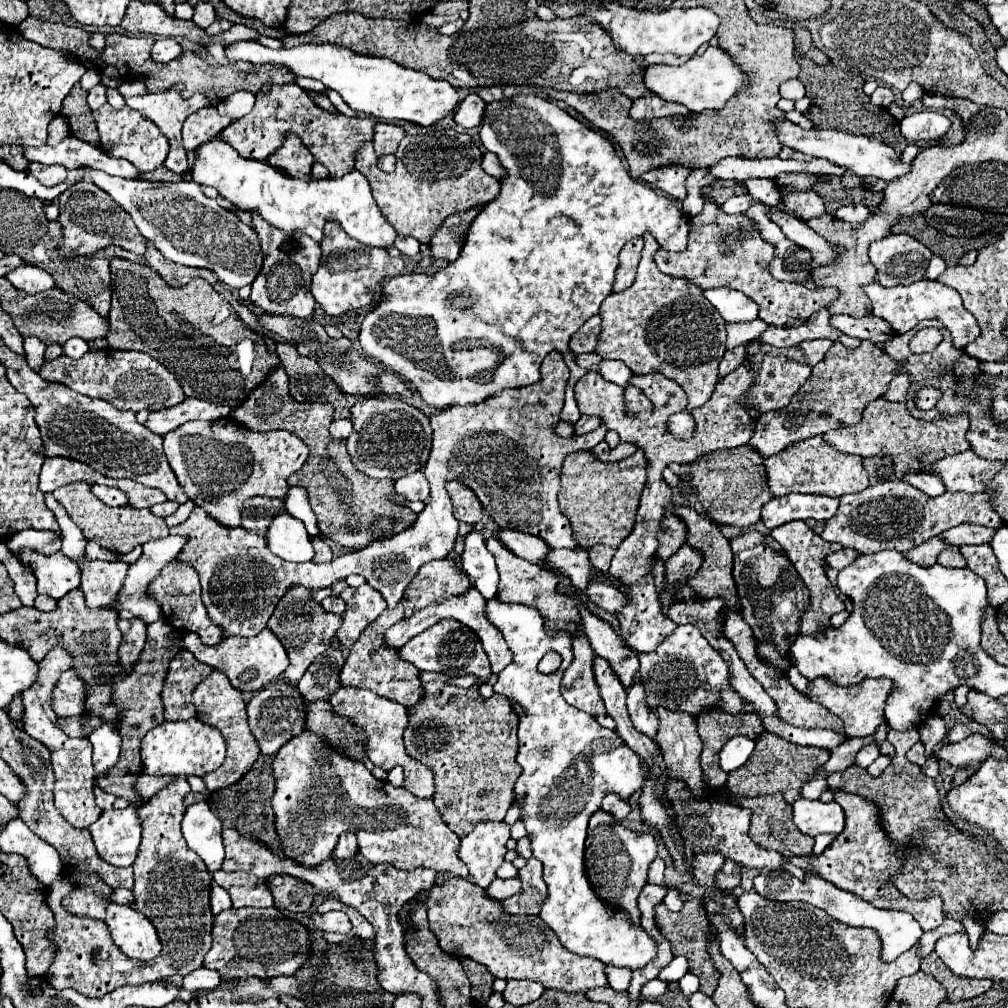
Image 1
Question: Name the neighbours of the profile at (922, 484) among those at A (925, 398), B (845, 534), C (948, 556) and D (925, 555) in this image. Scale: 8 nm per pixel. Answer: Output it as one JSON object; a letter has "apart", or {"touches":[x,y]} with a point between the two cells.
{"A":"apart","B":{"touches":[920,490]},"C":"apart","D":"apart"}

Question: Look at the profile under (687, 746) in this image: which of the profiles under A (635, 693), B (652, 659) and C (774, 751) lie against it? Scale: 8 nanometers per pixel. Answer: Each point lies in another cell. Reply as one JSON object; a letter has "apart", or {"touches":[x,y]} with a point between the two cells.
{"A":{"touches":[658,722]},"B":{"touches":[677,710]},"C":"apart"}

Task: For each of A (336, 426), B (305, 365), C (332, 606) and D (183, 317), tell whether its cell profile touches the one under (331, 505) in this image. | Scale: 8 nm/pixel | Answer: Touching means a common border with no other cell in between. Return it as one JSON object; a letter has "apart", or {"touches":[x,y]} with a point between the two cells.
{"A":{"touches":[331,434]},"B":{"touches":[301,402]},"C":"apart","D":{"touches":[256,387]}}

